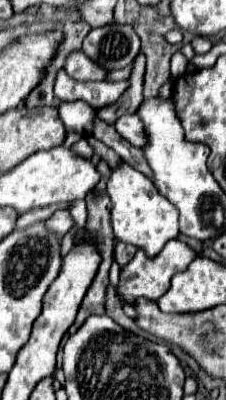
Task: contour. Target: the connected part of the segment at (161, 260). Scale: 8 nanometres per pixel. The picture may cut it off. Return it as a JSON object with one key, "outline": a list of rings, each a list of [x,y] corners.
{"outline":[[[172,239],[170,243],[166,243],[162,253],[156,255],[154,259],[148,259],[144,251],[136,251],[136,255],[130,259],[130,263],[120,271],[120,281],[118,281],[116,293],[128,305],[134,305],[136,299],[140,299],[140,297],[144,297],[148,301],[156,301],[168,291],[172,275],[184,271],[194,257],[196,257],[196,253],[178,239]]]}

